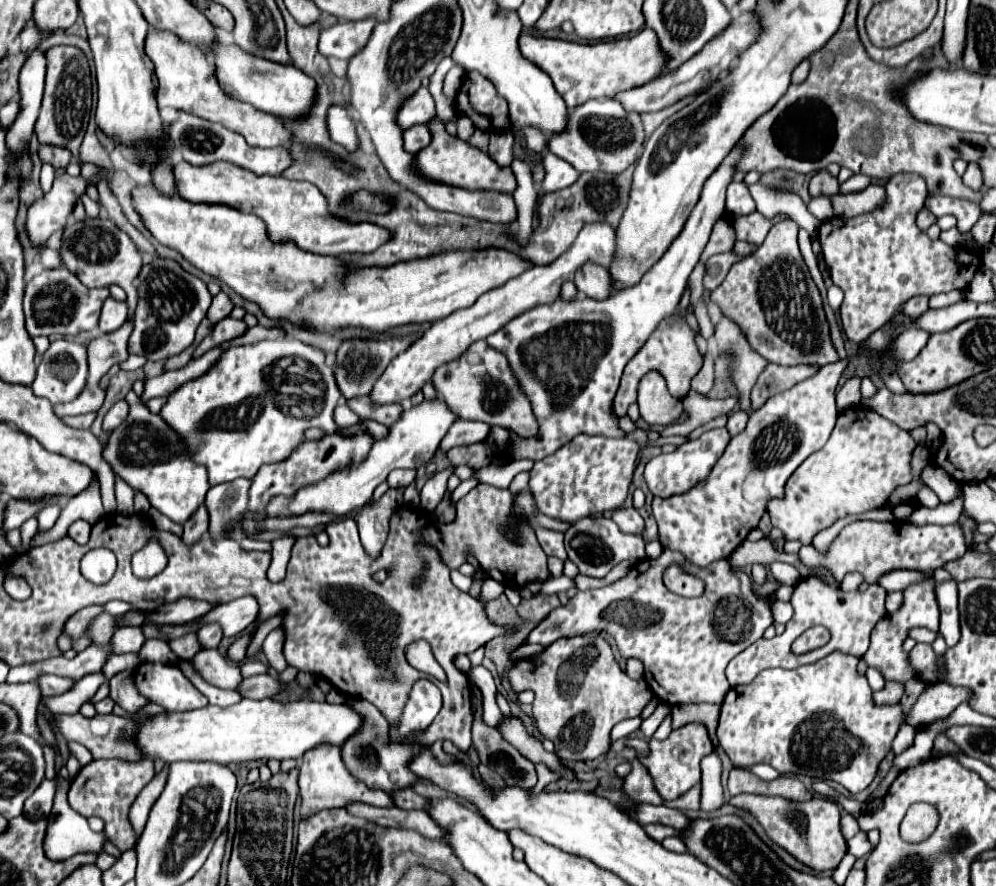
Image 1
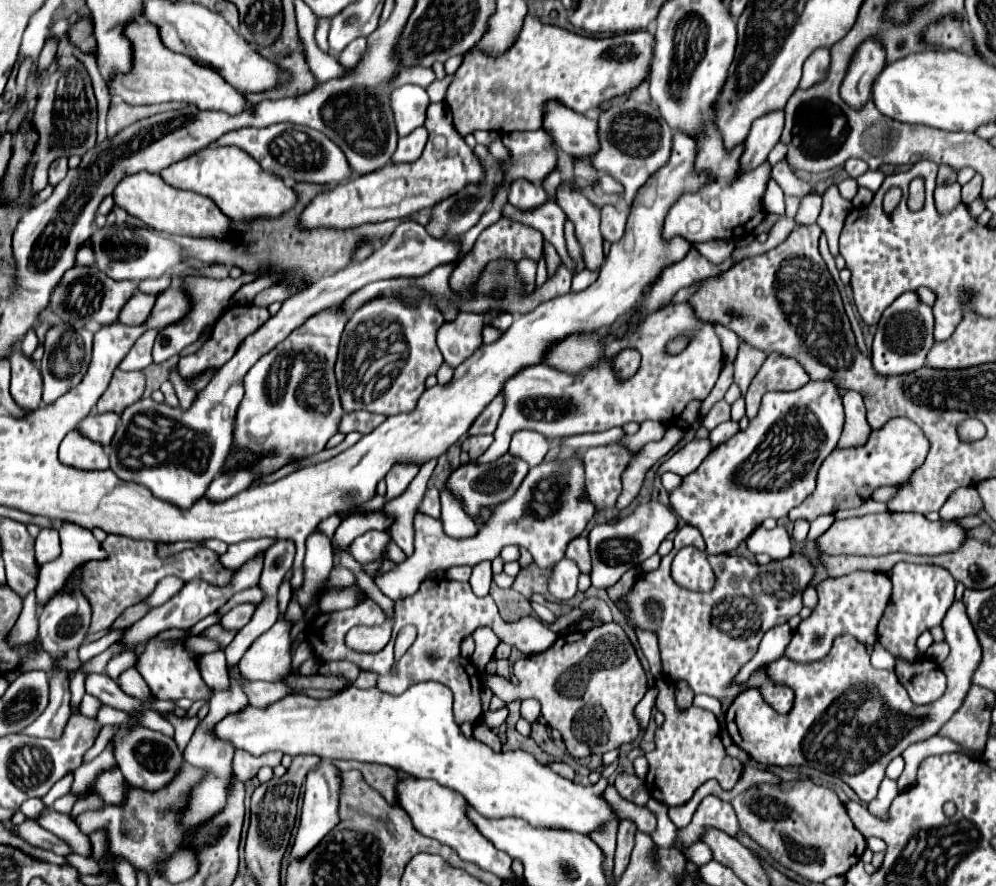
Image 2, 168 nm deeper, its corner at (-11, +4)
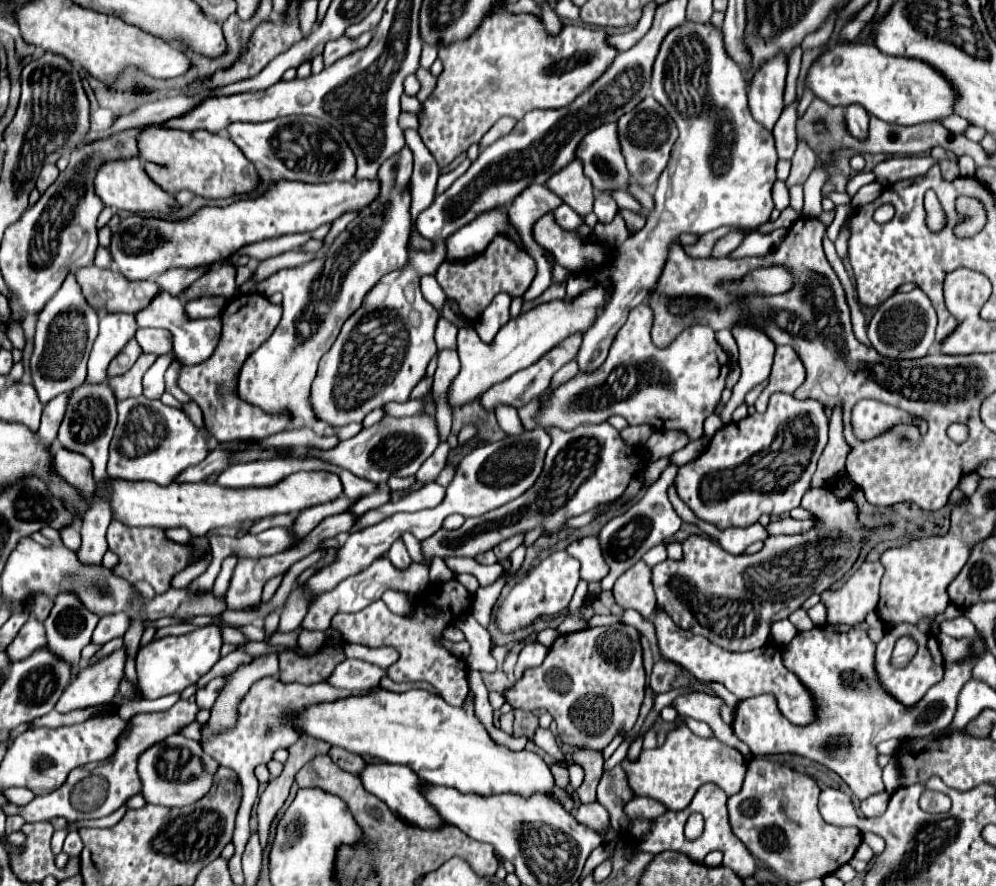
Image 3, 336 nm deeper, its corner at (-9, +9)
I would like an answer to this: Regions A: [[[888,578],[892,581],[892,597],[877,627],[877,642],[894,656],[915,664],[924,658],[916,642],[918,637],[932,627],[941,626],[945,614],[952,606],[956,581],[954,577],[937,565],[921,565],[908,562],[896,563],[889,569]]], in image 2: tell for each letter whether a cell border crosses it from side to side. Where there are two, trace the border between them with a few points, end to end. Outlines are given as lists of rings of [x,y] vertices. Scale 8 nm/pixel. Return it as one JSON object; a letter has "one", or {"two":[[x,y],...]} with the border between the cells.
{"A":"one"}

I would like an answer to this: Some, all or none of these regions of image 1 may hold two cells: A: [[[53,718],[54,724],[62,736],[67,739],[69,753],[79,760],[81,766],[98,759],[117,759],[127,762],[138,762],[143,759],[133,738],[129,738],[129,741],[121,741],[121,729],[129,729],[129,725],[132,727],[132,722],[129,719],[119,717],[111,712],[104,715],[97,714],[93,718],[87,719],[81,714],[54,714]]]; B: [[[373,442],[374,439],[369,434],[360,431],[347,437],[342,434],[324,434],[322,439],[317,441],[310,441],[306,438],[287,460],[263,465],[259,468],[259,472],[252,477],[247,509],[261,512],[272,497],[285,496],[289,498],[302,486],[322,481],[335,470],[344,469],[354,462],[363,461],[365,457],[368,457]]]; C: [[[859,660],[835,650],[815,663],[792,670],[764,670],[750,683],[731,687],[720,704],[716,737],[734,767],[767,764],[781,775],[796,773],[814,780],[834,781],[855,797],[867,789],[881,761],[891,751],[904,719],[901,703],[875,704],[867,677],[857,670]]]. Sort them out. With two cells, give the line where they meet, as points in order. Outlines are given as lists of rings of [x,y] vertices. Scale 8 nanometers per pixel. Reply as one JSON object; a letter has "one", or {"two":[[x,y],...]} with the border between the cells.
{"A":{"two":[[68,742],[73,740],[82,744],[93,759]]},"B":"one","C":"one"}

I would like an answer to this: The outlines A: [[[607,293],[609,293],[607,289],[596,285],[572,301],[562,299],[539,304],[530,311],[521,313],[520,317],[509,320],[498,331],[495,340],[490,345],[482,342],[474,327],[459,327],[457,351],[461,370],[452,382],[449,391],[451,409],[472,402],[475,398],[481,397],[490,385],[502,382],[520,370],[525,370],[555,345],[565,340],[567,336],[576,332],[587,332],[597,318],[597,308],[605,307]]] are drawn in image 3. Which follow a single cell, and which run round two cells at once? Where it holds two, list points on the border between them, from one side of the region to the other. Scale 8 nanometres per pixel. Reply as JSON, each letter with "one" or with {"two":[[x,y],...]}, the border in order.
{"A":"one"}

